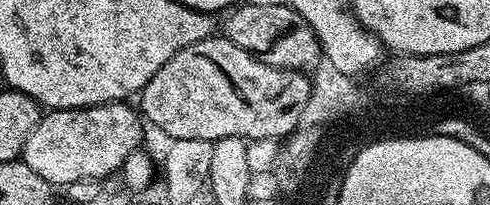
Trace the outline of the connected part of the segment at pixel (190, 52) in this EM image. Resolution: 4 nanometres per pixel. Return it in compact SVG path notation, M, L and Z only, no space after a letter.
M216 34L210 36L207 40L193 42L193 46L185 46L185 50L173 54L173 58L169 58L169 62L165 62L165 66L161 66L161 70L157 70L157 74L153 74L153 78L149 78L149 82L143 87L143 91L137 97L137 108L141 113L142 119L150 127L152 124L153 127L160 128L172 141L179 139L201 139L214 142L226 136L242 136L248 142L252 140L287 138L296 131L301 110L304 110L305 104L309 101L311 83L312 77L310 75L269 66L265 62L261 62L257 57L252 56L250 52L245 51L241 46L233 46L233 42L229 42L222 34Z

